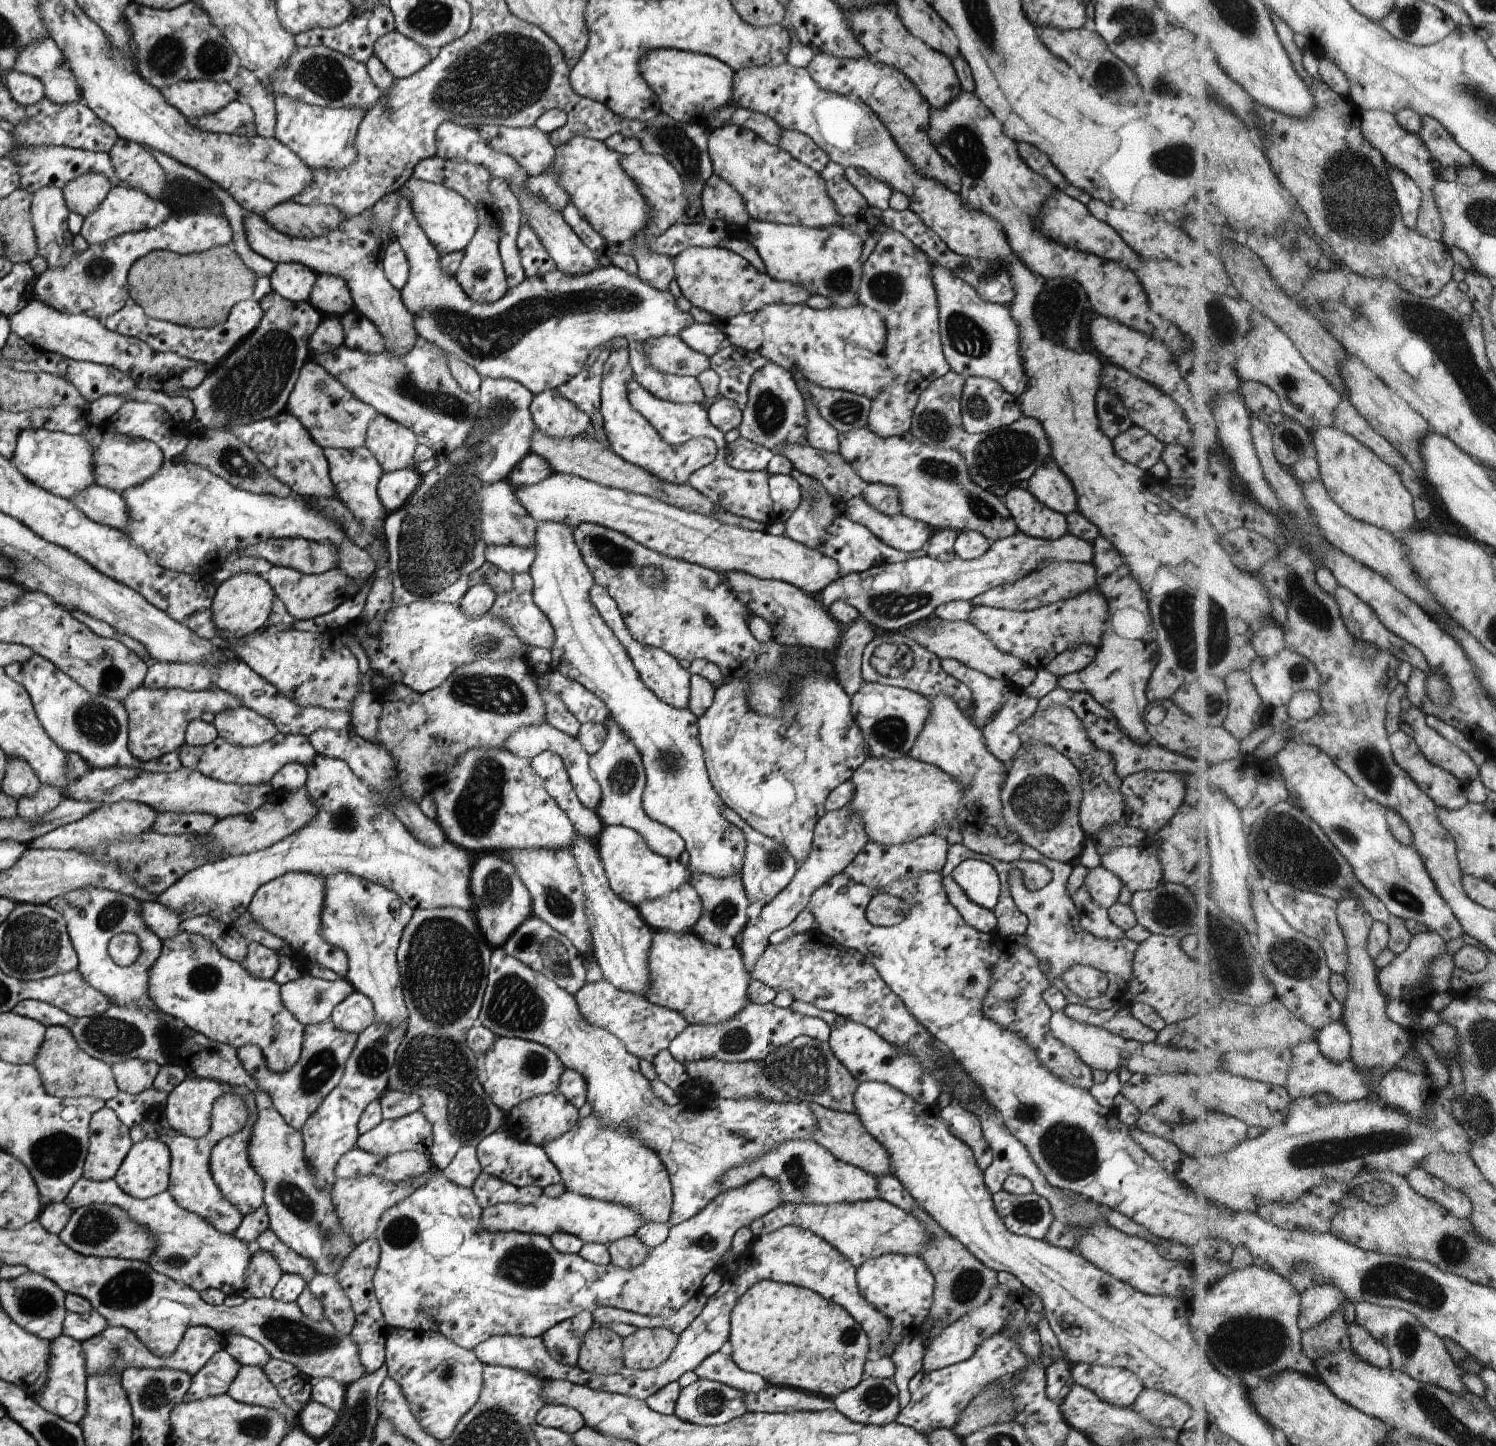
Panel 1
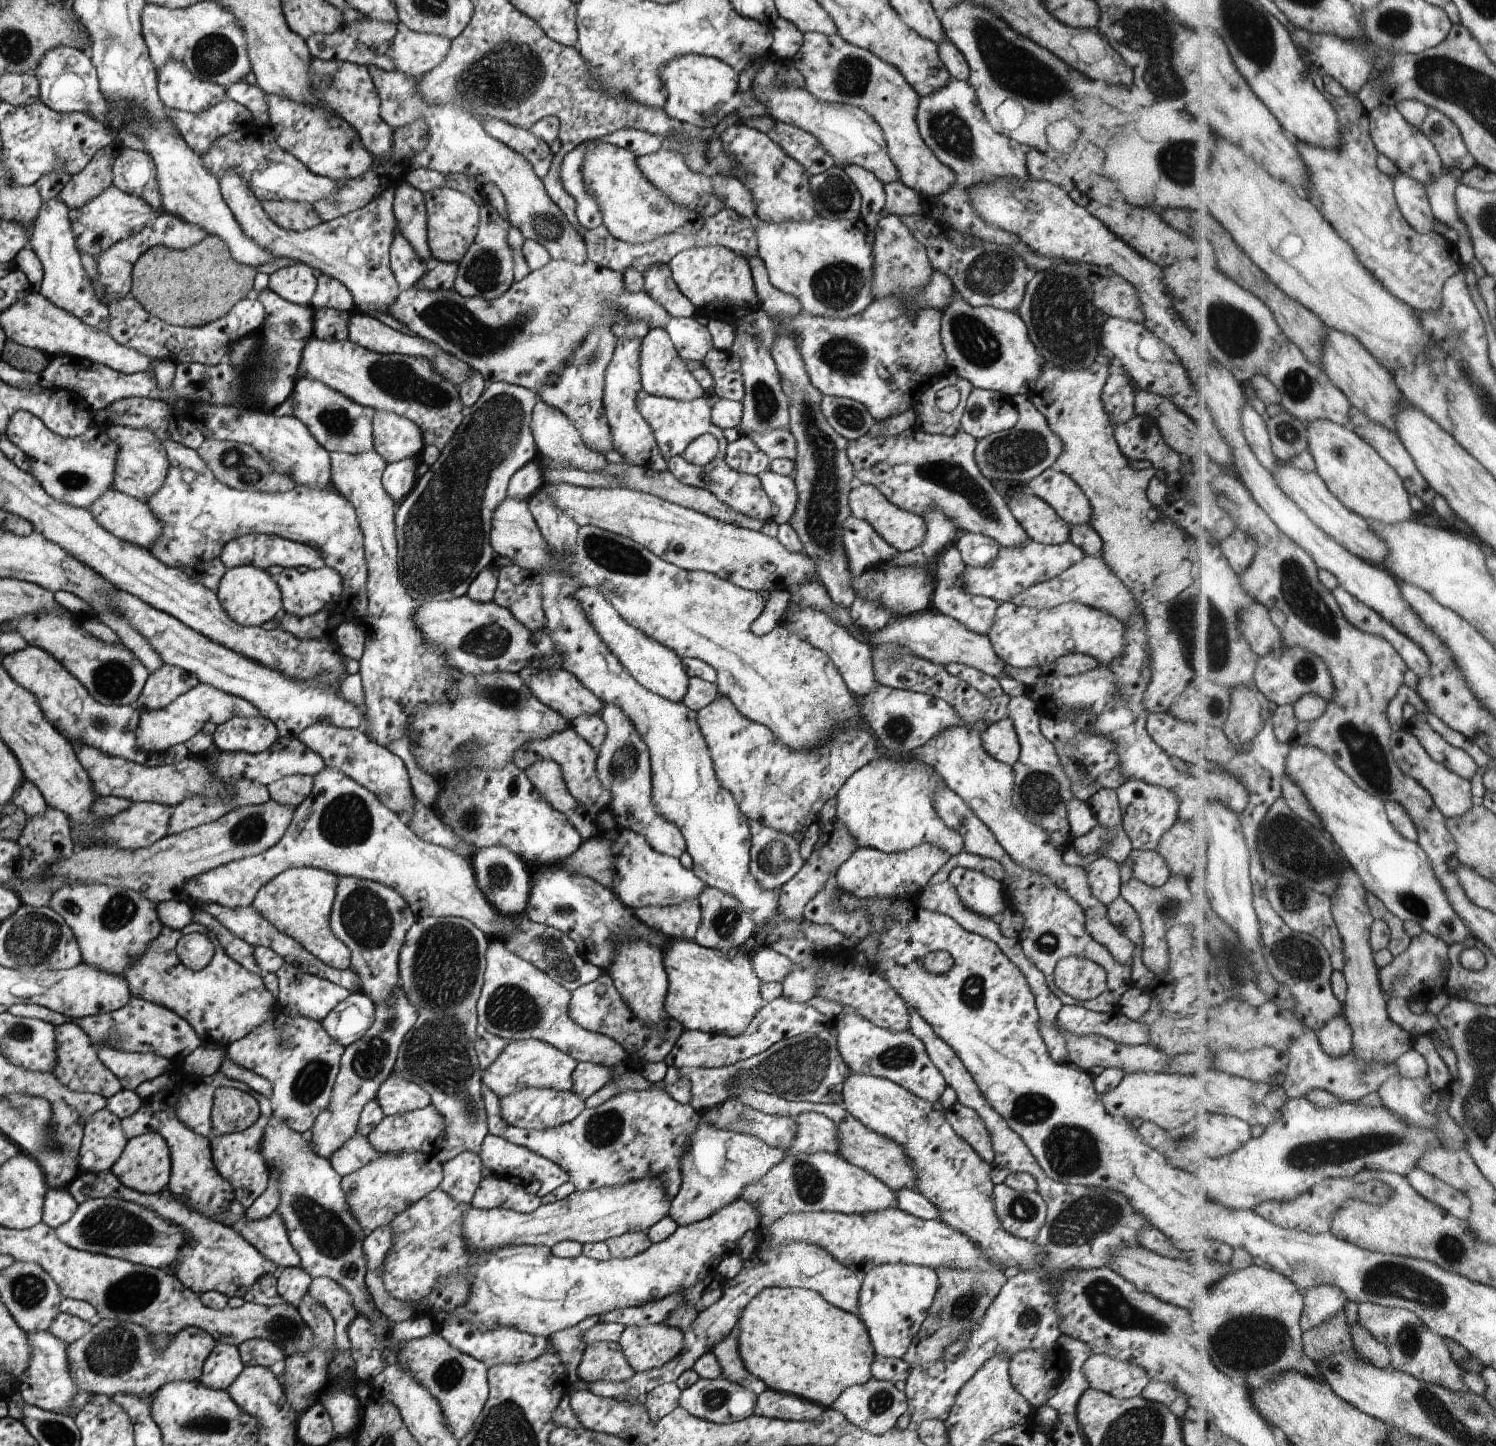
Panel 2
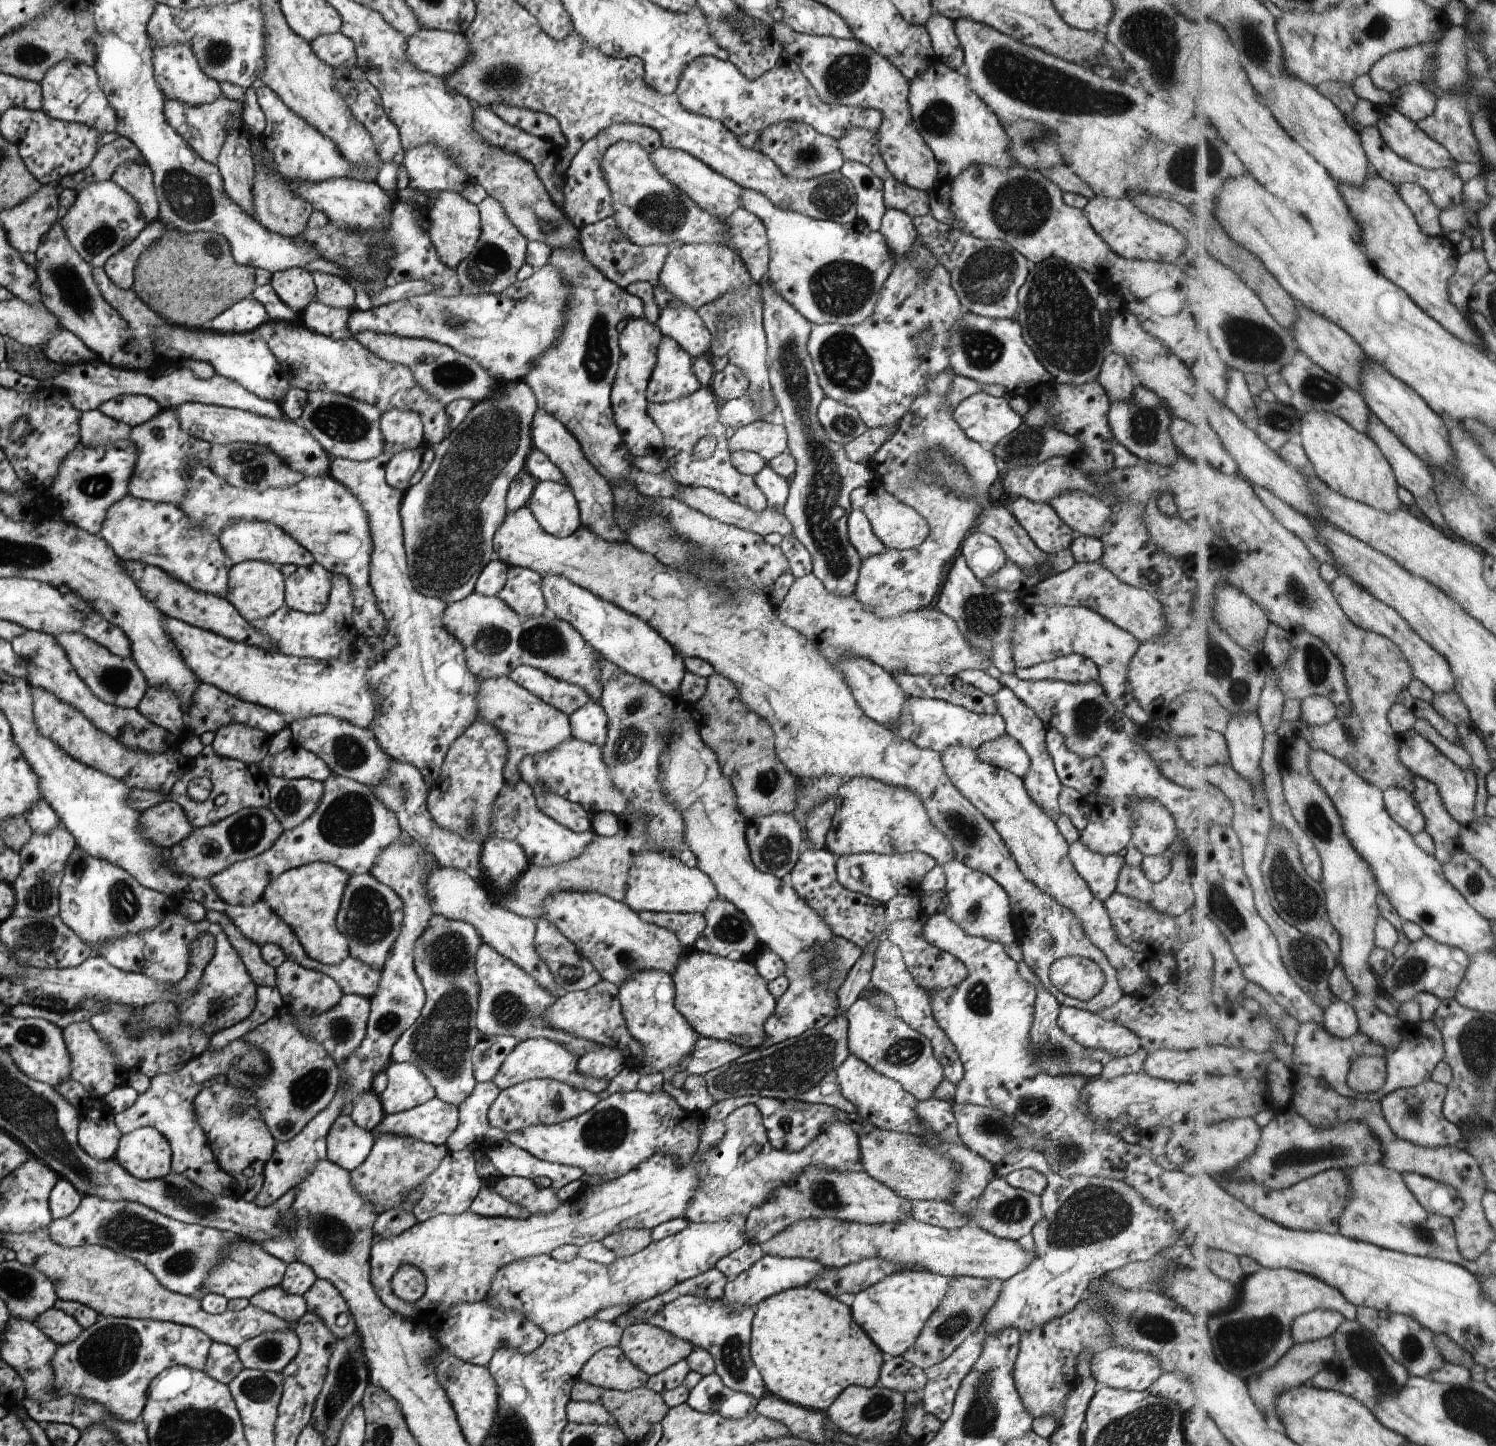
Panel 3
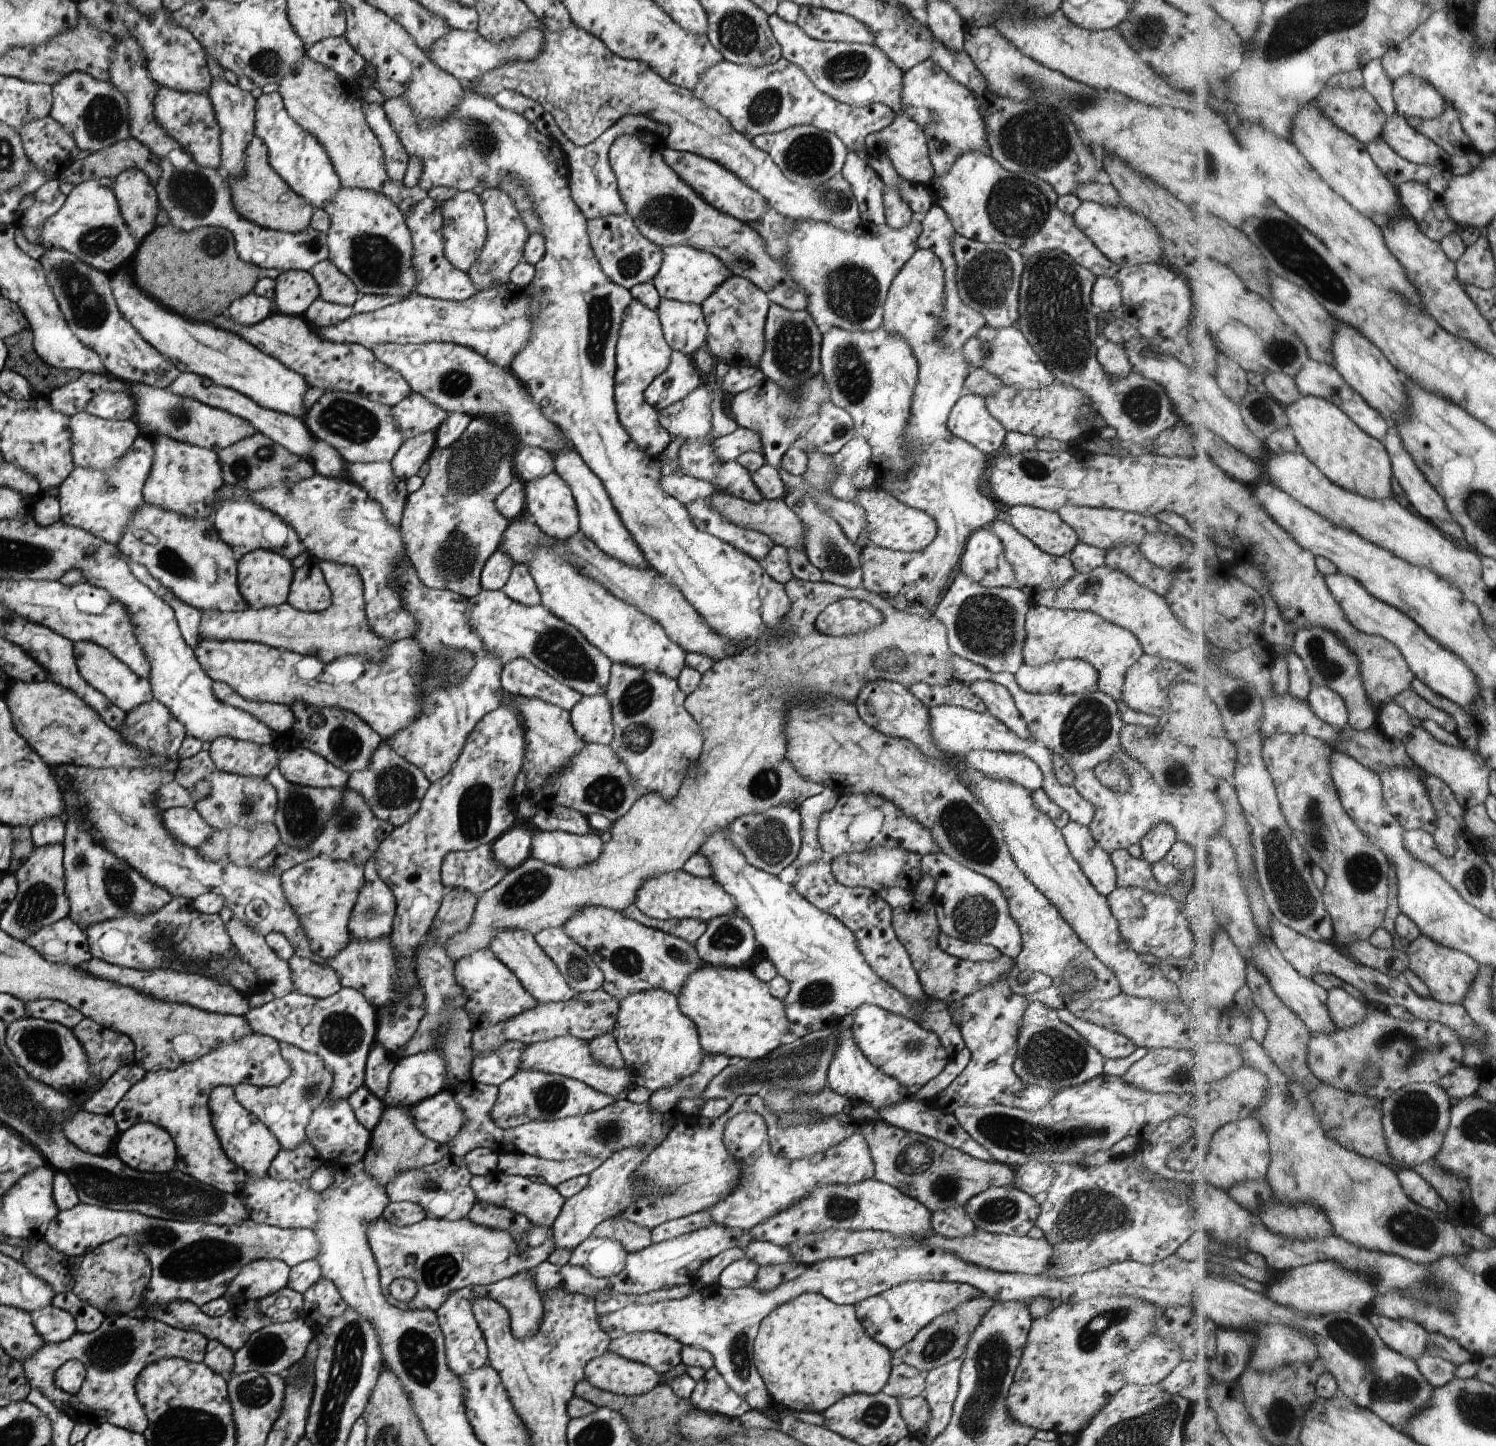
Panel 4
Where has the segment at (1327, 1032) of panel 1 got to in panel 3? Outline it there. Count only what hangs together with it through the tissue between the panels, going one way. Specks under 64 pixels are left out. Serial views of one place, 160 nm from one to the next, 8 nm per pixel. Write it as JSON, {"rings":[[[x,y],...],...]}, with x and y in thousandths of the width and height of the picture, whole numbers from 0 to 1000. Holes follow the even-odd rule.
{"rings":[[[894,691],[886,698],[885,710],[894,718],[901,719],[909,714],[909,704],[906,696]]]}

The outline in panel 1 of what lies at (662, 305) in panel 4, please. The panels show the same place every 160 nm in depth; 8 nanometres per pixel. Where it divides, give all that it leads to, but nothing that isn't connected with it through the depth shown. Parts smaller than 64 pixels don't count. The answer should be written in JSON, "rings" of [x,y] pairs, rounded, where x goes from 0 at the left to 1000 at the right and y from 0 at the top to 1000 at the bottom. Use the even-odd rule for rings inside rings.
{"rings":[[[463,223],[455,228],[453,232],[462,242],[472,247],[479,244],[486,236],[482,228],[475,223]]]}

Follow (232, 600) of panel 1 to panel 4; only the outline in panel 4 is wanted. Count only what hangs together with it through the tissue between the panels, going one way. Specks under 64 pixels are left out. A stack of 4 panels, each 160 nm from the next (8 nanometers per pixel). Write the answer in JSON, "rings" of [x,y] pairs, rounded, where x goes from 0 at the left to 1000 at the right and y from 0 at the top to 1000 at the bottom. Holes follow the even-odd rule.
{"rings":[[[170,380],[168,382],[163,383],[158,388],[158,403],[165,420],[181,420],[192,416],[196,395],[194,387],[187,383],[176,380]]]}

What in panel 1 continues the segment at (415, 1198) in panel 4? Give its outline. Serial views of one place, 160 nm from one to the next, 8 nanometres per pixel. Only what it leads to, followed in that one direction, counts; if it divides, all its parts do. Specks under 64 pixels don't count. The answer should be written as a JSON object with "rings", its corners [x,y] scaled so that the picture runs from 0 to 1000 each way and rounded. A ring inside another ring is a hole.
{"rings":[[[312,792],[305,795],[295,811],[303,820],[314,822],[321,810],[321,805],[318,800],[318,793]]]}

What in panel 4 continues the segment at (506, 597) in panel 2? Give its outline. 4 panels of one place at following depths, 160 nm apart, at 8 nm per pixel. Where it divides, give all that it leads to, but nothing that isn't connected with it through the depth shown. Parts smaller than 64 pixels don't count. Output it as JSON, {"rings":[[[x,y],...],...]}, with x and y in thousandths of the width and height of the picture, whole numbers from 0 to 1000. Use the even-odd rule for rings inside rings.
{"rings":[[[344,390],[339,402],[334,407],[340,415],[352,420],[361,418],[359,406],[354,397],[352,391]]]}

